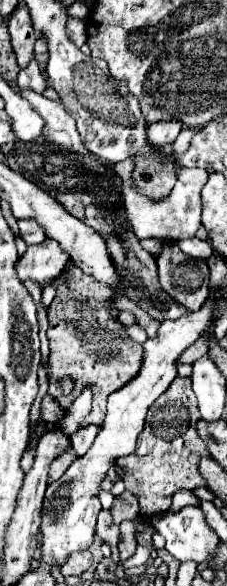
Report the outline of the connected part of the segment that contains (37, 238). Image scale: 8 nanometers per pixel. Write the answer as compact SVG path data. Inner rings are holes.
M18 221L18 227L22 231L22 239L26 241L26 245L34 245L46 239L46 233L42 233L42 227L36 221Z

